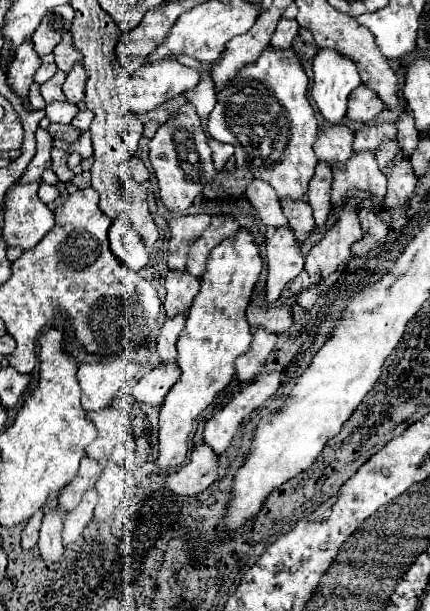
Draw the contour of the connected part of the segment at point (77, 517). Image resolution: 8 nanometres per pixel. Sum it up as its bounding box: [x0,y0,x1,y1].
[62,489,98,545]

